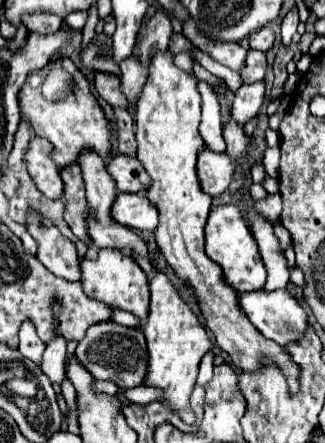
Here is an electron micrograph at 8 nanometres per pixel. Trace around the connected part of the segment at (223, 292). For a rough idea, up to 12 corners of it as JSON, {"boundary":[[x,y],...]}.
{"boundary":[[170,49],[136,101],[156,243],[206,325],[250,373],[302,369],[266,339],[204,251],[212,197],[196,171],[198,77]]}

